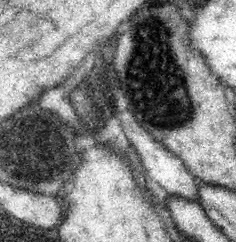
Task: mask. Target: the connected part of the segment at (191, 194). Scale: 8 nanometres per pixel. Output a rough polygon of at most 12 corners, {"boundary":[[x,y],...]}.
{"boundary":[[130,110],[112,113],[148,176],[169,195],[200,203],[204,182],[157,142]]}

